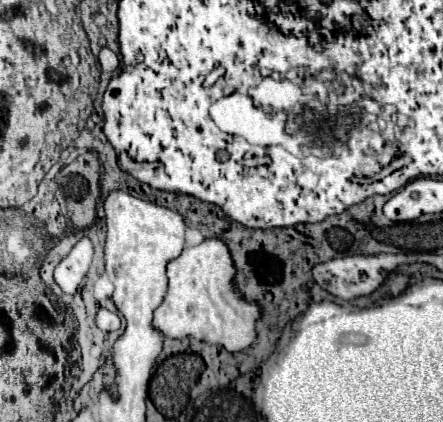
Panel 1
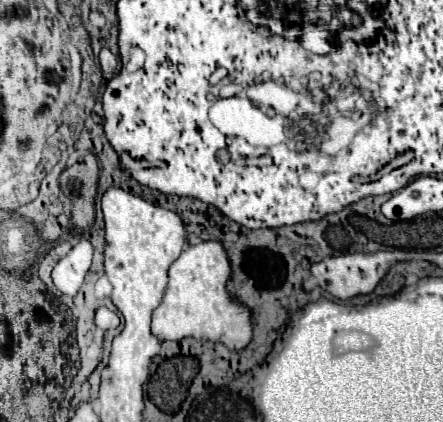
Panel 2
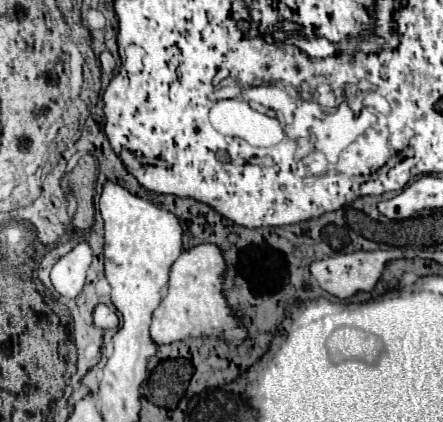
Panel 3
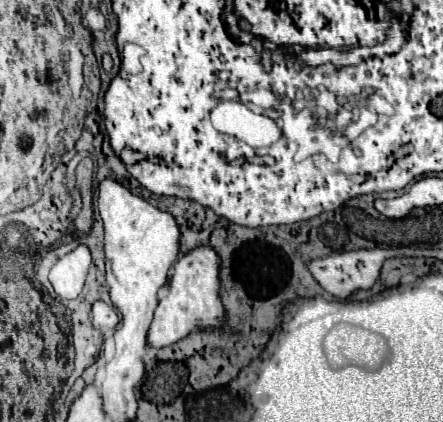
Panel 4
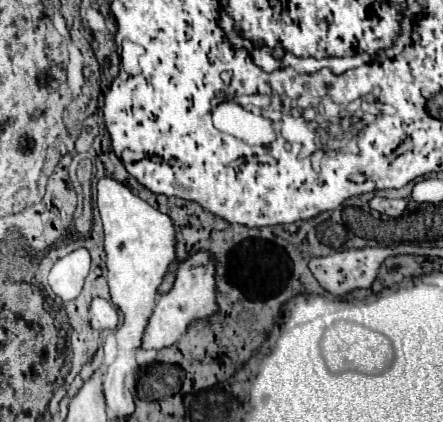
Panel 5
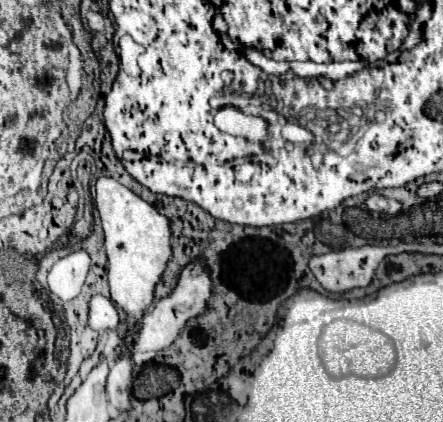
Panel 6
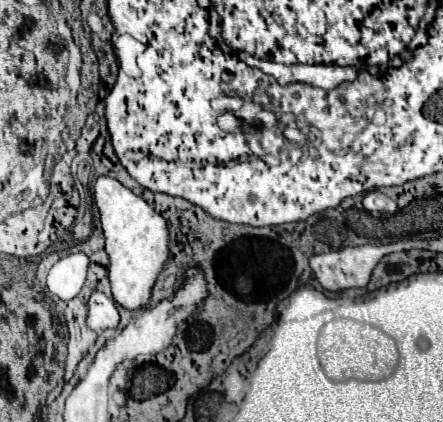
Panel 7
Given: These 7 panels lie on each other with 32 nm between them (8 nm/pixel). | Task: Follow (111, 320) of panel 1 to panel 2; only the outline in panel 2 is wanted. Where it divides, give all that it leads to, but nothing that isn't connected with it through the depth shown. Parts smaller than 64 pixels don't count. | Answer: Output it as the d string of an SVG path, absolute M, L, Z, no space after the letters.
M100 306L100 308L96 310L94 322L96 322L96 326L102 328L102 330L114 330L114 328L118 328L118 324L120 324L118 316L116 316L112 310L108 310L106 306Z

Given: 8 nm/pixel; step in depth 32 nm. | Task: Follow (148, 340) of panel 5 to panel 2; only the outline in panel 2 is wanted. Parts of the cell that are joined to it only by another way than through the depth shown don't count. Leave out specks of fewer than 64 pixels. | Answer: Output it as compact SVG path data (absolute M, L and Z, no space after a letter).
M200 242L196 246L184 248L178 260L170 266L170 282L162 304L152 316L152 334L158 340L182 340L200 338L222 342L230 350L244 348L252 338L252 314L240 304L232 304L228 296L228 256L220 242Z

